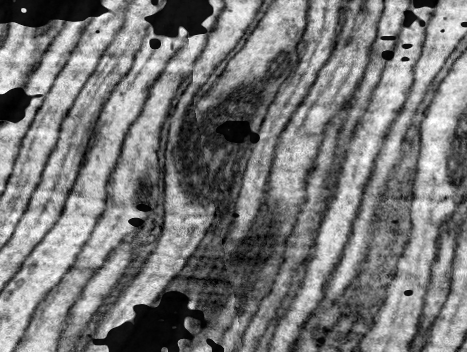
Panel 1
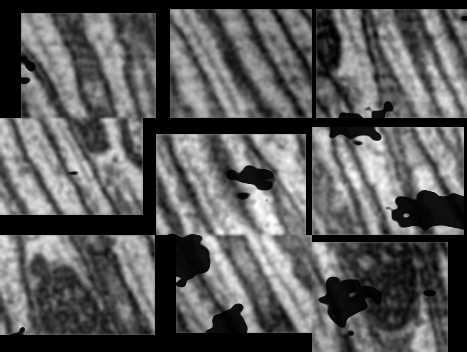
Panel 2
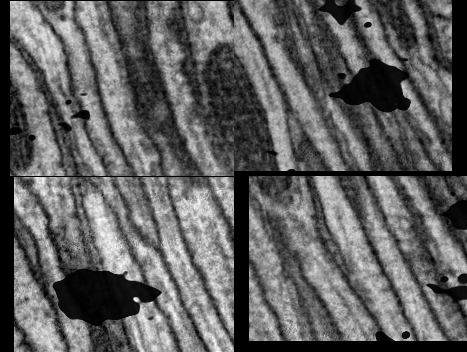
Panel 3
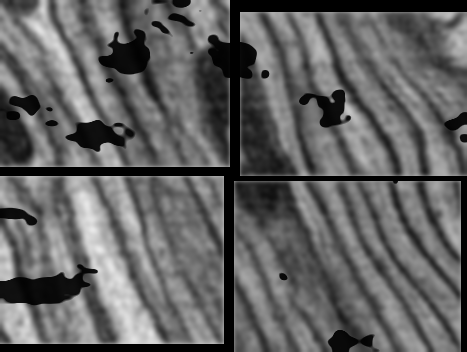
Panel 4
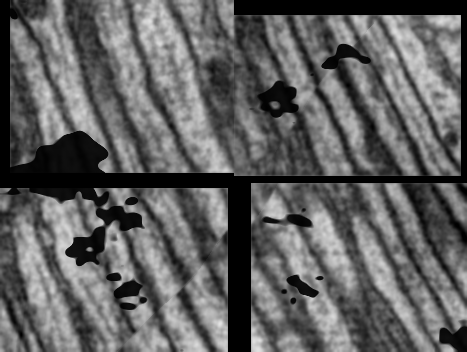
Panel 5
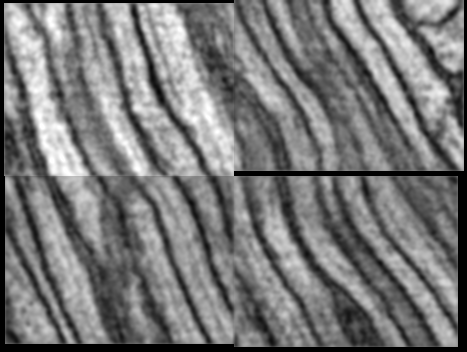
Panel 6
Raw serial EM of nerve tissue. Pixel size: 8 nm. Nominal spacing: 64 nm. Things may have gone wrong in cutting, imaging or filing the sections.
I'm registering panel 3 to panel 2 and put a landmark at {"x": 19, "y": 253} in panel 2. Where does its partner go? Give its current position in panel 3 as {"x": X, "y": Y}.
{"x": 185, "y": 36}

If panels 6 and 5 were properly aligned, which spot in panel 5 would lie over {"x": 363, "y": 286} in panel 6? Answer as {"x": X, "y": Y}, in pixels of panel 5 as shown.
{"x": 402, "y": 295}

